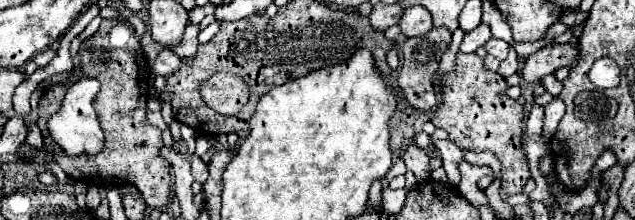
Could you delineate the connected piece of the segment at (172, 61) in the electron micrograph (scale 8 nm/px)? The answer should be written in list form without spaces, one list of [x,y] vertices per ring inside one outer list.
[[[161,51],[161,53],[157,55],[155,63],[153,63],[153,73],[167,77],[167,75],[175,73],[175,71],[181,67],[181,61],[183,61],[183,59],[177,57],[175,53],[171,53],[171,51]]]

